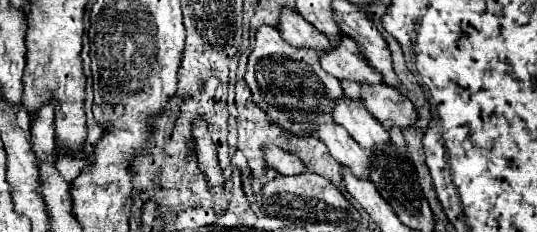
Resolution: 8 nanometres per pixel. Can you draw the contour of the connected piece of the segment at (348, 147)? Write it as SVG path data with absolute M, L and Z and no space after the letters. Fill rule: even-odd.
M319 124L319 126L315 126L313 132L319 140L325 142L331 156L339 164L349 166L355 172L355 176L359 176L359 178L369 178L369 170L371 170L369 154L349 136L349 132L343 126Z

